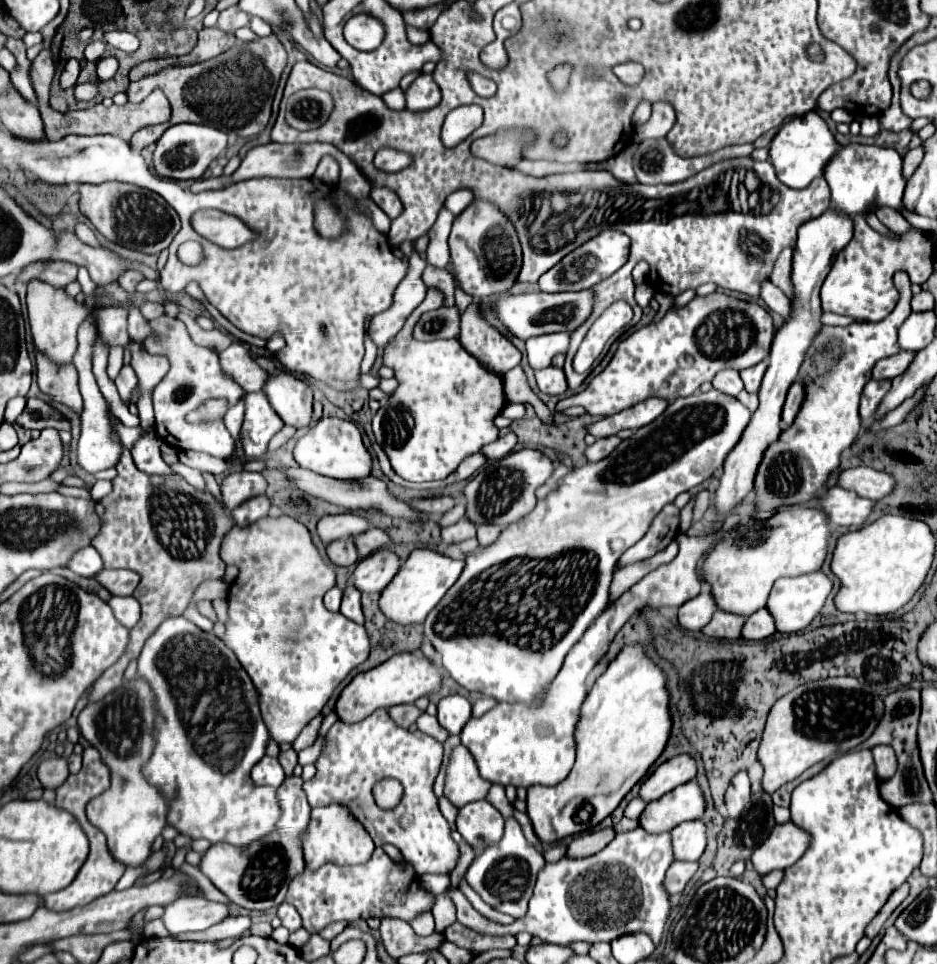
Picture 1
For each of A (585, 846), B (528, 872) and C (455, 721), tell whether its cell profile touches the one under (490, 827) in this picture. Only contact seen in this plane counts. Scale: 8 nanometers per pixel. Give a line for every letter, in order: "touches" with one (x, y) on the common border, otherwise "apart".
A: apart
B: touches (497, 840)
C: apart

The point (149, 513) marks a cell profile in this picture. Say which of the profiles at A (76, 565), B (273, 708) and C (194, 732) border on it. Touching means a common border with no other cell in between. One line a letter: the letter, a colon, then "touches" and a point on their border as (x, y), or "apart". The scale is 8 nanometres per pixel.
A: touches (100, 554)
B: touches (222, 543)
C: touches (155, 630)

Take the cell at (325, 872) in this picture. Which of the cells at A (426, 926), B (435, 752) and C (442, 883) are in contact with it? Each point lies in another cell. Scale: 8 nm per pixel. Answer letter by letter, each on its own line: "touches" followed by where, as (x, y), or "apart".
A: touches (418, 914)
B: touches (412, 868)
C: touches (424, 888)

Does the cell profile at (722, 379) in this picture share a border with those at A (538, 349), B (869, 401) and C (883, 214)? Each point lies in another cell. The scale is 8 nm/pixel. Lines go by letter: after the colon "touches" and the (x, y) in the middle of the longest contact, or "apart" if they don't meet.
A: apart
B: apart
C: apart

